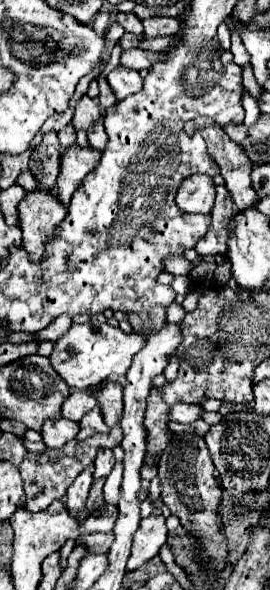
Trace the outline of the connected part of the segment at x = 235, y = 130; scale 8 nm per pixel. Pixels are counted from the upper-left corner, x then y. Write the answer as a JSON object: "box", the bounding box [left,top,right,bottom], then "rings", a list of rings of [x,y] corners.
{"box":[223,123,247,143],"rings":[[[229,123],[229,125],[223,125],[223,131],[225,131],[235,143],[239,143],[239,139],[243,137],[243,133],[247,133],[247,127],[245,127],[245,123]]]}

